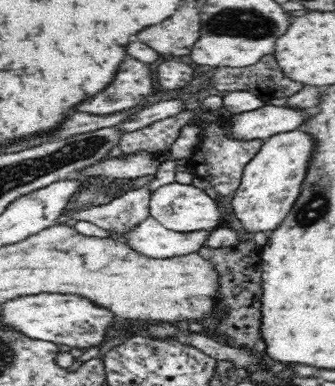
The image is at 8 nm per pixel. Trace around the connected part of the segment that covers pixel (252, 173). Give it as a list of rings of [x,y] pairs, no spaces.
[[[304,130],[280,132],[265,140],[256,156],[244,166],[241,184],[229,200],[246,233],[268,234],[286,219],[300,195],[312,149],[312,139]]]

